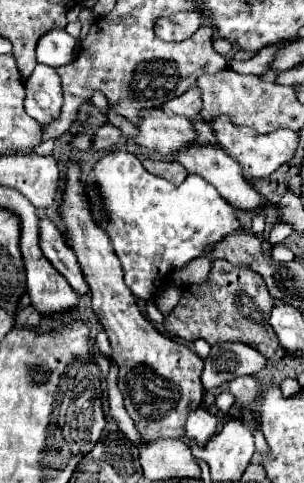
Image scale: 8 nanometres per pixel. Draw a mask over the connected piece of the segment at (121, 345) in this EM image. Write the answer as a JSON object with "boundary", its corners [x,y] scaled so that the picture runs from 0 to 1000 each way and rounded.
{"boundary":[[[230,331],[217,344],[224,360],[197,443],[211,451],[224,505],[243,518],[263,559],[296,592],[309,650],[342,675],[375,729],[375,745],[388,749],[388,803],[408,820],[408,841],[480,915],[546,907],[592,911],[605,907],[612,861],[625,857],[625,849],[645,849],[671,824],[671,799],[658,791],[671,745],[645,737],[618,716],[533,696],[467,654],[447,634],[441,609],[408,588],[408,563],[355,497],[355,484],[303,447],[289,398],[263,377],[263,344],[243,331]]]}

